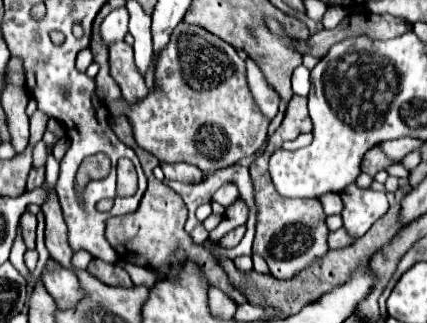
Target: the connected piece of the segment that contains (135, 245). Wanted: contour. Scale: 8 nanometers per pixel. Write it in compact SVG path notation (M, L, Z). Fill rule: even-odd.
M128 121L128 129L124 129L124 143L136 151L136 155L140 159L140 165L142 165L142 169L148 177L148 189L146 189L146 193L144 193L144 197L142 197L142 201L140 201L140 205L134 213L124 215L124 217L114 217L106 223L106 239L114 247L114 251L118 253L120 261L124 257L126 263L148 267L148 269L160 269L160 267L168 265L168 261L172 259L176 249L182 249L186 253L186 261L194 261L200 267L200 271L204 273L210 287L218 287L220 291L224 291L236 305L244 305L246 297L230 285L224 269L214 261L214 257L202 245L196 245L192 241L192 237L184 231L186 205L184 205L184 201L178 193L174 193L168 185L164 185L162 181L158 181L154 177L152 169L156 165L160 165L160 161L154 155L146 153L142 147L136 145L134 129L132 129L130 121Z

